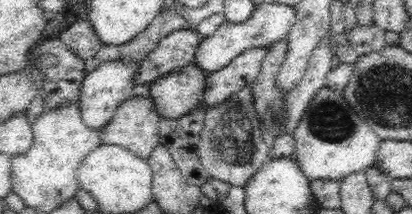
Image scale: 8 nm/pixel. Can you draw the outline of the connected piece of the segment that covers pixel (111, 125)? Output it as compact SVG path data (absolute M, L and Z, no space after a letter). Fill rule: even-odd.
M150 94L133 95L116 108L114 117L102 128L102 143L126 146L135 156L147 160L160 145L161 118Z

